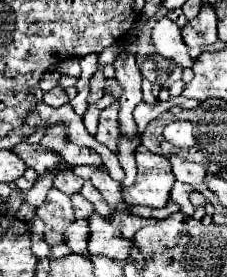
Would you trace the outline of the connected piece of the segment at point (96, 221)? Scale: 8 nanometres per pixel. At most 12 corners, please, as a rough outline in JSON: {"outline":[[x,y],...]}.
{"outline":[[97,213],[87,217],[89,255],[123,261],[129,239],[123,239]]}

